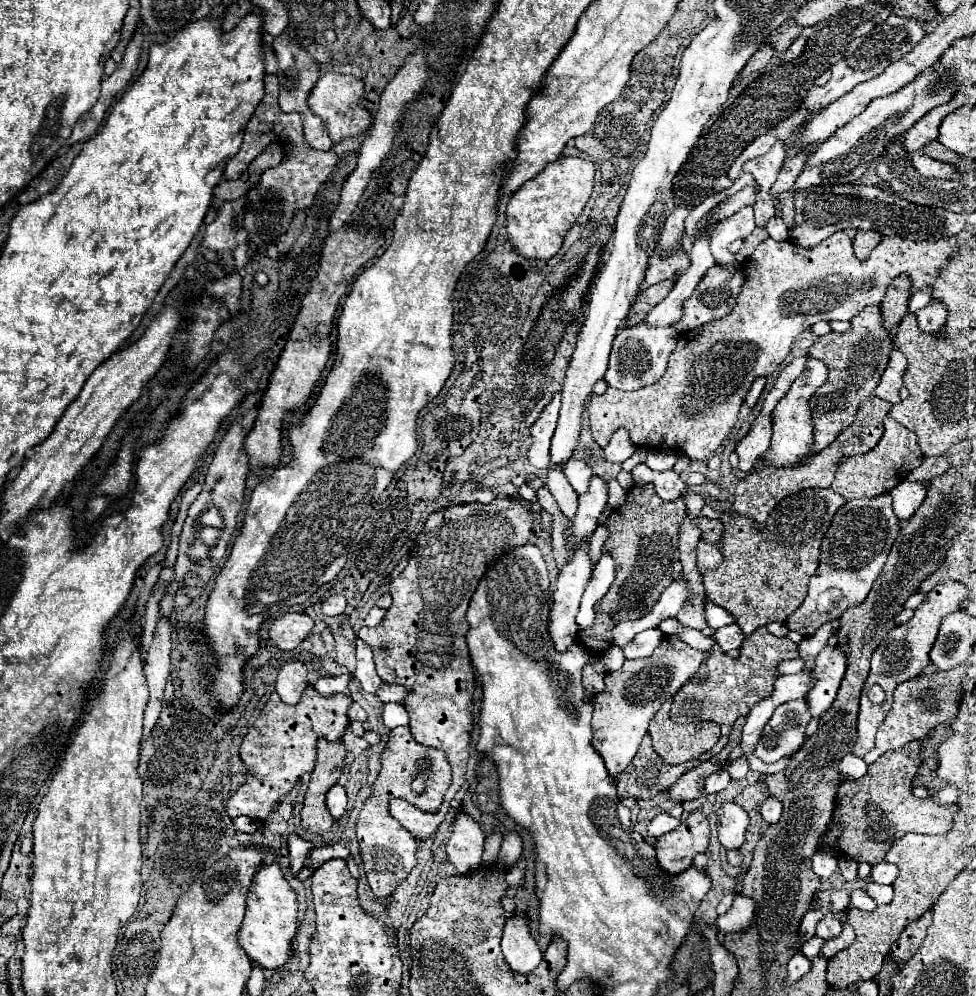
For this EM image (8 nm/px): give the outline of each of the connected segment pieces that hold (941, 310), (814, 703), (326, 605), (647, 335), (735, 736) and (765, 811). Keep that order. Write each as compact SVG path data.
M932 299L924 309L916 311L916 317L918 317L918 327L924 331L924 333L940 333L944 323L946 323L946 317L948 317L948 309L942 301L936 301Z
M830 645L824 647L822 653L816 657L814 665L816 683L812 687L812 693L808 693L806 697L812 717L822 715L832 705L844 673L846 673L846 655L838 647Z
M332 595L322 601L324 615L342 615L346 609L346 599L342 595Z
M640 323L640 325L620 331L612 345L610 363L608 363L604 381L608 383L608 387L620 389L620 391L636 391L636 389L656 383L666 371L666 363L668 363L670 353L676 347L676 339L678 339L676 329L650 327L646 323Z
M740 717L734 727L732 727L732 733L730 733L730 741L728 745L718 753L714 755L712 759L704 761L702 765L690 769L688 773L684 773L684 777L680 777L680 781L676 781L676 785L672 785L672 789L668 789L670 793L670 799L672 801L692 801L692 799L698 799L704 791L704 781L710 773L718 771L724 767L724 763L728 761L728 755L730 751L740 743L740 733L742 733L742 725L744 725L744 717Z
M766 797L762 807L760 807L760 813L768 823L774 823L782 815L782 805L780 805L780 801L776 797Z

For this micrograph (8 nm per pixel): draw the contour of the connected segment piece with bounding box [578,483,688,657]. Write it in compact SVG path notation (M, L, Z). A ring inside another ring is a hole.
M636 485L628 491L626 503L614 509L604 521L608 539L602 547L616 561L616 581L610 591L594 605L596 623L578 633L580 645L592 655L600 657L612 645L612 629L626 619L640 619L652 611L660 593L670 585L672 563L678 559L678 533L684 517L688 515L684 499L662 501L654 485Z

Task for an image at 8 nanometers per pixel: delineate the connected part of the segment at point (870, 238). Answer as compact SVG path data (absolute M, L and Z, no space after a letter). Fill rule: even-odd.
M858 229L856 231L856 237L854 237L854 253L864 261L864 259L868 259L868 253L876 247L876 243L880 243L880 239L882 239L882 235L878 233L878 231L874 231L874 229L868 229L868 231L864 231L864 229Z

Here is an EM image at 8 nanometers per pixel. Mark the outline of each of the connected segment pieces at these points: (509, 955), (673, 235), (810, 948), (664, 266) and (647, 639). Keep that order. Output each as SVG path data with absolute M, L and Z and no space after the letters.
M514 911L504 927L502 953L516 973L530 973L542 961L542 951L528 927L526 911Z
M678 205L670 213L670 217L666 219L666 233L662 233L662 237L660 237L662 249L670 249L670 247L678 245L678 241L682 239L682 233L684 233L684 219L686 217L688 217L686 205Z
M812 937L810 941L806 941L806 943L802 945L800 953L802 953L804 957L808 957L808 959L814 959L814 957L818 957L818 953L820 953L822 945L824 945L824 939L818 939L818 937Z
M678 253L674 257L656 261L646 271L646 285L656 285L666 279L678 277L684 273L684 269L688 269L688 255L686 253Z
M648 629L638 633L622 651L626 659L640 659L650 657L650 653L660 645L660 639L664 639L664 633L660 629Z

